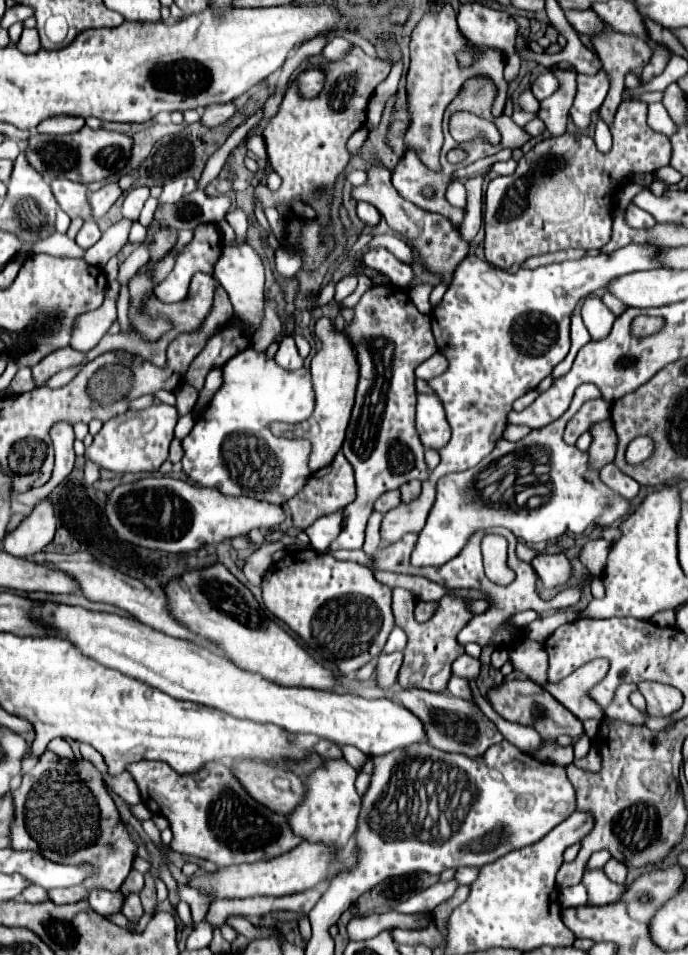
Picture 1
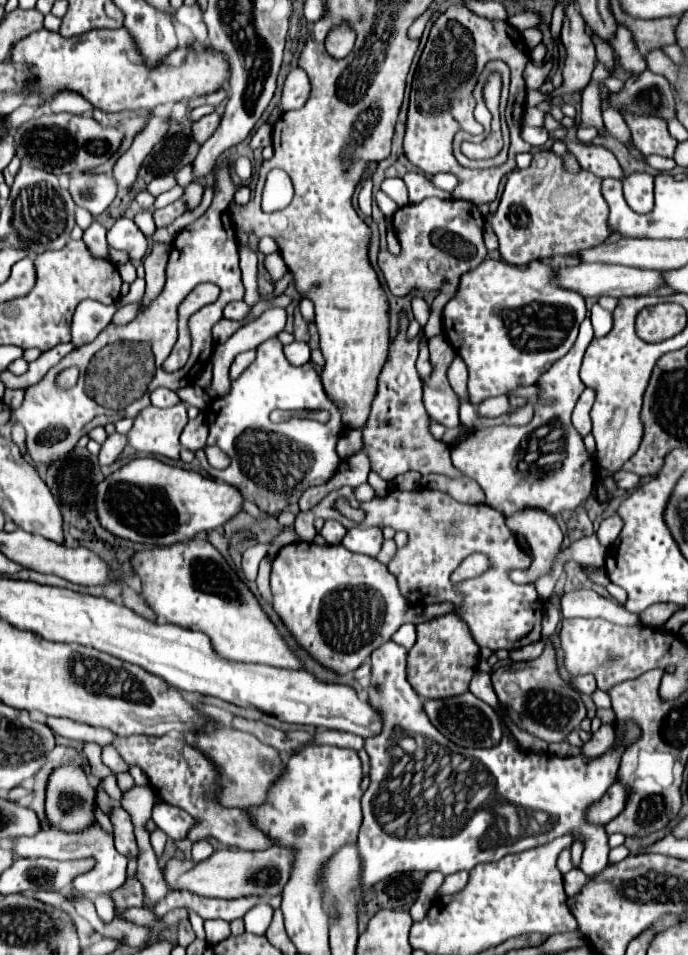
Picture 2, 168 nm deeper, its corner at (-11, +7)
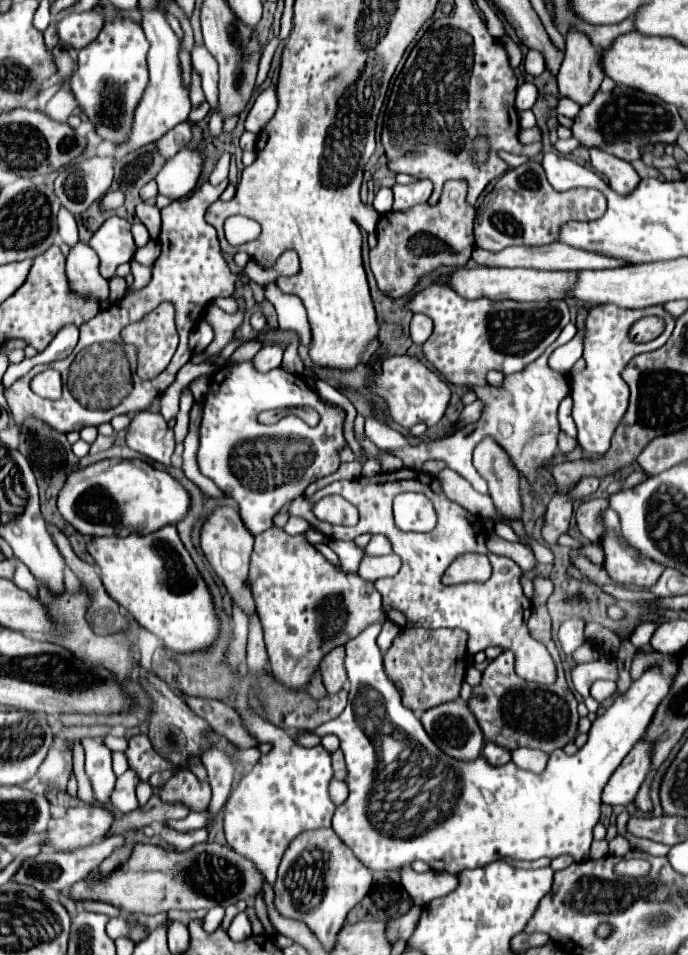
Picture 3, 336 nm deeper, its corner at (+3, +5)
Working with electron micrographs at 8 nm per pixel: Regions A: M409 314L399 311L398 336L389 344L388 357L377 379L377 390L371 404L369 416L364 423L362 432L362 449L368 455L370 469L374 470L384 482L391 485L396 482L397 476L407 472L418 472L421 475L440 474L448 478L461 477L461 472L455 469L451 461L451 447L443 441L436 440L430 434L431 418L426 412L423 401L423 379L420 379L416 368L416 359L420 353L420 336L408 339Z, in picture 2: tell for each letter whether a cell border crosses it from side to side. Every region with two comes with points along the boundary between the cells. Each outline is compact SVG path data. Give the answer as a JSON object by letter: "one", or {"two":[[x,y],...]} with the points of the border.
{"A":"one"}

